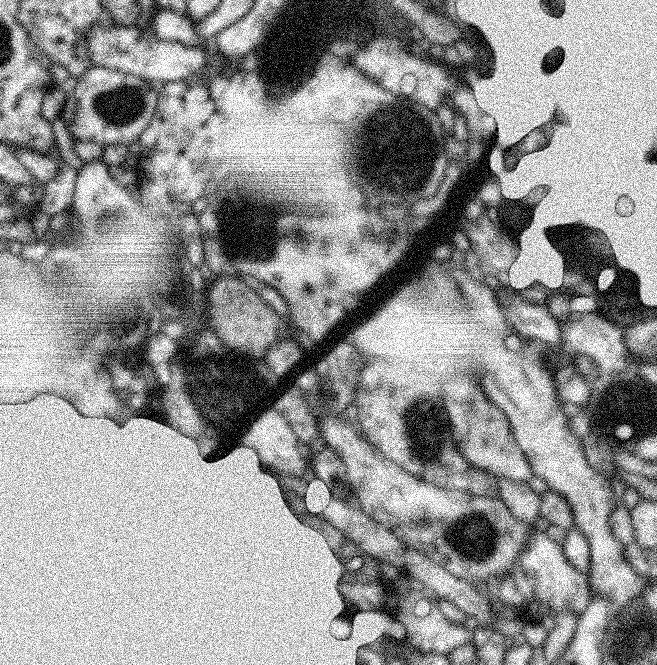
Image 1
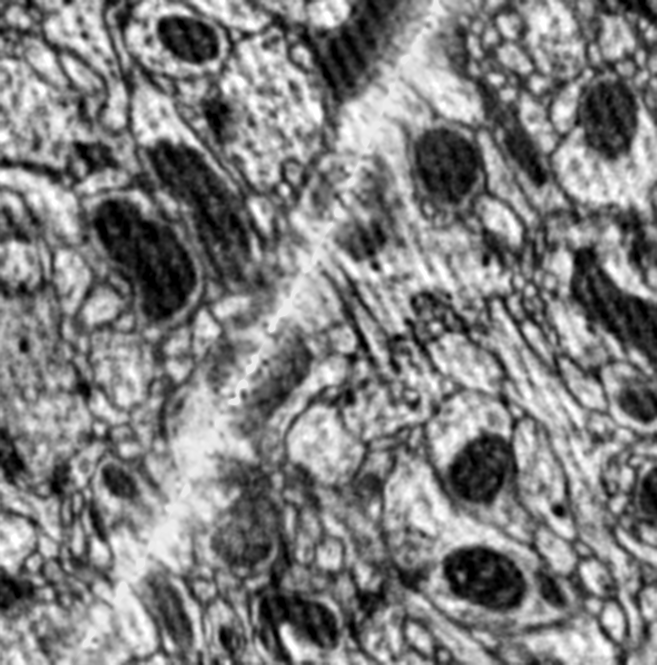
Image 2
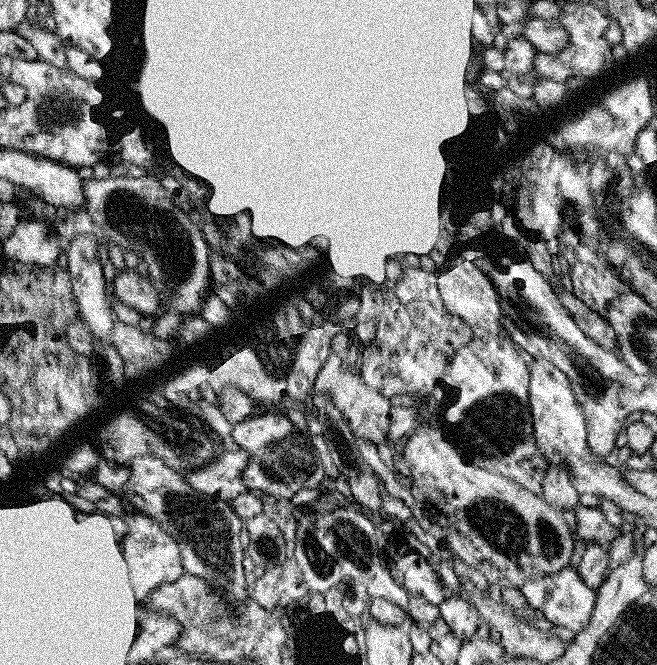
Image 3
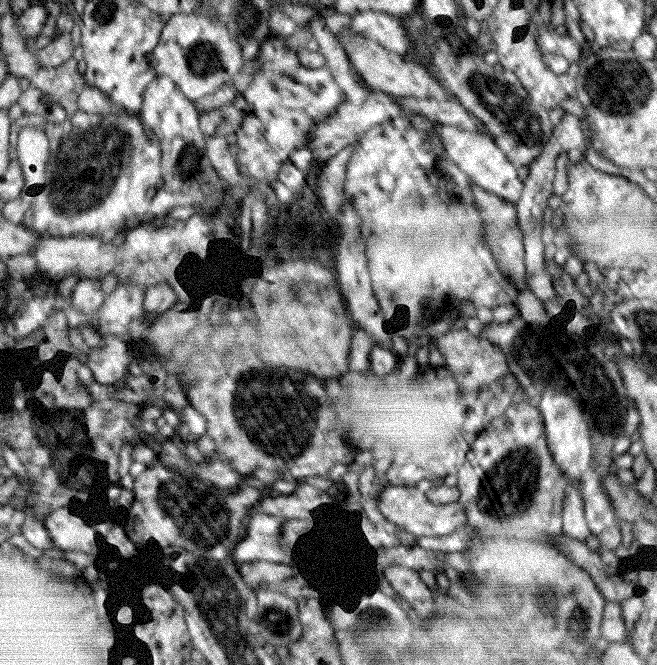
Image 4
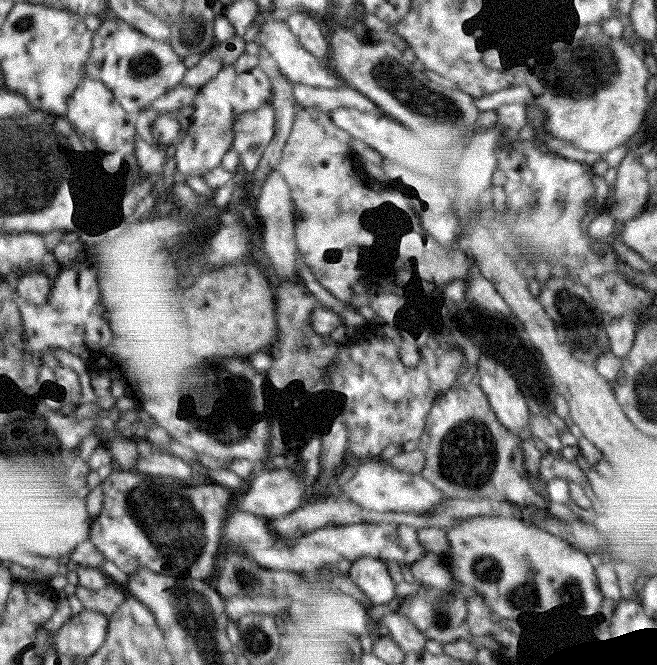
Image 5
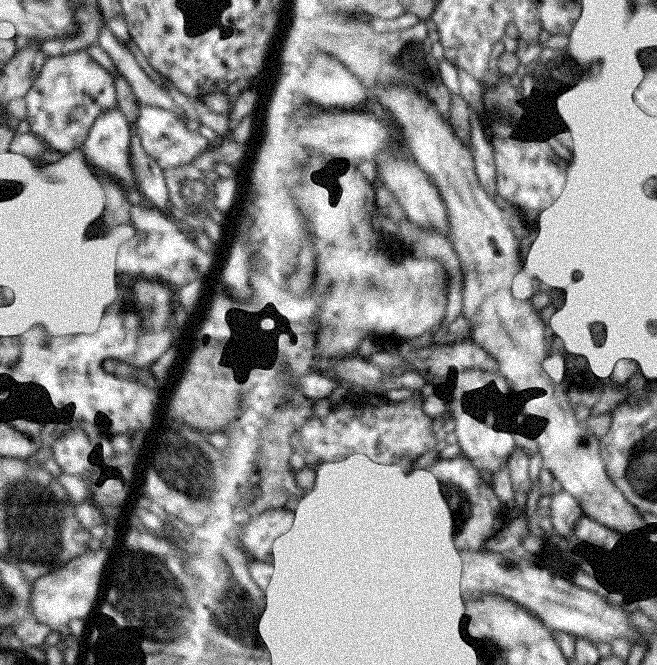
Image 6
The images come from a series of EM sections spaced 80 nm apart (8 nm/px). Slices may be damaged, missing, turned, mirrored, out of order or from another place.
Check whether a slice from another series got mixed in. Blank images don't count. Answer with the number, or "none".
none

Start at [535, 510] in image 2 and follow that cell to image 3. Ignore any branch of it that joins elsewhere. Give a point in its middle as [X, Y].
[560, 432]

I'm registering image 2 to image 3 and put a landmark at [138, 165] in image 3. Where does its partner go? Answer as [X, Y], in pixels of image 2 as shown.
[130, 175]

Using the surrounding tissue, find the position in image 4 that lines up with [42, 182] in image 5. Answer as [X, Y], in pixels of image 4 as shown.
[108, 178]

